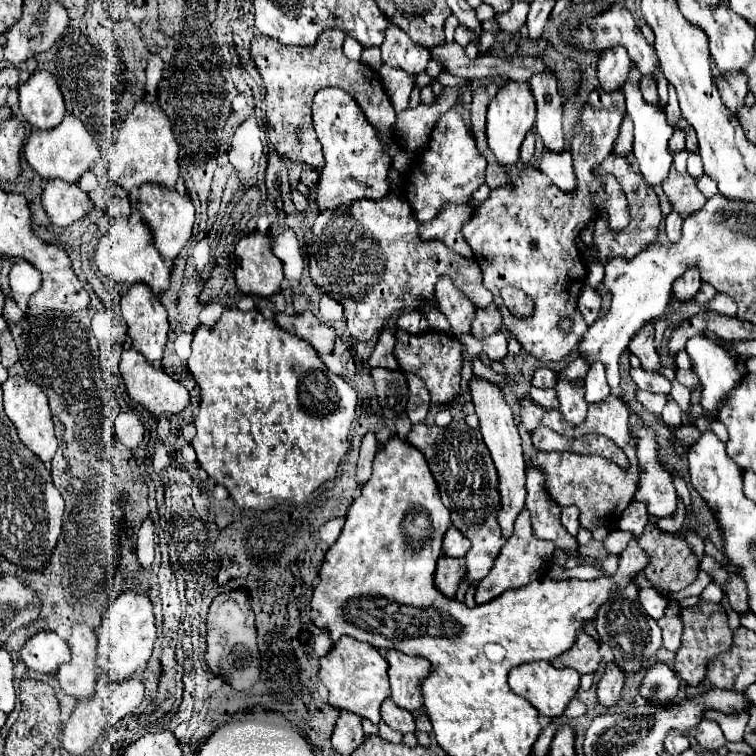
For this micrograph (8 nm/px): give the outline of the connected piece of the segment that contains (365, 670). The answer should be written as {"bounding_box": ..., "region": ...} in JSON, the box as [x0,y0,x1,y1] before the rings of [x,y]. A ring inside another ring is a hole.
{"bounding_box":[319,637,389,723],"region":[[[341,637],[333,649],[321,657],[319,679],[329,691],[329,703],[337,709],[357,713],[359,717],[369,719],[371,723],[379,723],[377,719],[379,707],[385,697],[389,697],[389,675],[387,675],[387,659],[369,643],[353,641],[353,637]]]}

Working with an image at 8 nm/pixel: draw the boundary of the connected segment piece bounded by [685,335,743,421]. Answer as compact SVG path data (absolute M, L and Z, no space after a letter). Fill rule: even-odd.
M703 335L691 337L685 345L685 351L689 353L693 371L703 387L701 407L705 417L713 421L725 395L735 387L735 383L741 381L743 375L737 369L737 361L723 347L711 343Z

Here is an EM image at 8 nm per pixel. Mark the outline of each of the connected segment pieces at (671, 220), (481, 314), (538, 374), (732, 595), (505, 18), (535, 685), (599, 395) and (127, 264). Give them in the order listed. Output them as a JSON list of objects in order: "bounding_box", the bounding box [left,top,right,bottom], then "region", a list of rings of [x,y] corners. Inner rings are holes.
[{"bounding_box":[665,209,683,243],"region":[[[673,209],[667,215],[667,219],[665,219],[665,231],[667,231],[669,241],[673,241],[673,243],[679,241],[679,237],[681,237],[681,223],[683,223],[683,217]]]},{"bounding_box":[471,303,501,337],"region":[[[493,303],[487,305],[485,309],[477,309],[471,335],[489,337],[489,335],[497,333],[499,329],[501,329],[501,313],[499,313],[499,309]]]},{"bounding_box":[531,367,557,389],"region":[[[541,367],[535,371],[531,383],[533,383],[533,387],[539,387],[539,389],[553,389],[553,381],[557,381],[557,373]]]},{"bounding_box":[723,575,749,615],"region":[[[731,575],[729,583],[723,587],[723,591],[727,593],[727,599],[729,599],[729,605],[731,605],[733,611],[737,611],[741,615],[741,613],[745,613],[749,609],[747,593],[745,593],[745,583],[741,583],[741,577]]]},{"bounding_box":[495,1,530,34],"region":[[[524,1],[514,2],[511,9],[495,17],[501,31],[513,34],[525,24],[530,5]]]},{"bounding_box":[509,661,581,717],"region":[[[533,661],[517,665],[509,671],[509,687],[513,693],[525,697],[541,715],[561,717],[579,689],[579,677],[581,675],[575,669],[555,669],[549,661]]]},{"bounding_box":[585,363,609,405],"region":[[[593,363],[585,377],[585,401],[595,405],[609,397],[609,385],[605,379],[605,367],[601,363]]]},{"bounding_box":[95,219,169,293],"region":[[[115,219],[95,249],[95,263],[105,277],[117,283],[143,281],[155,293],[161,293],[169,287],[169,267],[161,253],[157,253],[157,247],[153,245],[153,233],[149,233],[149,225],[145,225],[145,221],[131,223],[129,219]]]}]

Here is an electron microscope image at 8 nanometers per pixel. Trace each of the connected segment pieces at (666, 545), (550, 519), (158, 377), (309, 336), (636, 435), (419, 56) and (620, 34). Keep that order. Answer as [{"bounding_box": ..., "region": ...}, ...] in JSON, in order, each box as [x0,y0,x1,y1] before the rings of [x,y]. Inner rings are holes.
[{"bounding_box":[635,521,699,591],"region":[[[647,521],[645,525],[645,531],[635,537],[635,541],[639,543],[641,549],[645,549],[651,557],[653,557],[653,573],[645,573],[647,579],[653,583],[655,589],[659,591],[681,591],[685,589],[687,585],[691,585],[695,579],[697,579],[697,573],[699,573],[699,561],[693,553],[693,549],[689,547],[689,543],[685,541],[683,535],[679,533],[665,533],[657,527],[655,521]]]},{"bounding_box":[525,469,579,553],"region":[[[527,469],[527,499],[525,499],[525,509],[531,513],[531,525],[533,525],[533,535],[537,539],[549,539],[553,541],[559,549],[569,553],[577,553],[579,545],[577,539],[571,537],[563,525],[559,523],[559,513],[561,507],[551,499],[541,493],[541,473],[537,469]]]},{"bounding_box":[119,345,189,415],"region":[[[133,345],[123,349],[119,369],[121,369],[121,377],[125,381],[125,387],[129,391],[129,397],[135,403],[149,409],[153,415],[159,415],[159,413],[171,415],[171,413],[177,413],[189,405],[189,391],[181,383],[177,383],[173,377],[169,377],[161,365],[149,363]]]},{"bounding_box":[275,311,335,355],"region":[[[311,311],[293,315],[293,317],[279,313],[275,321],[281,329],[305,339],[319,355],[327,355],[335,347],[335,329],[321,323]]]},{"bounding_box":[629,409,677,517],"region":[[[629,409],[629,427],[631,427],[631,435],[635,439],[637,459],[639,459],[639,467],[641,467],[641,477],[639,477],[637,493],[635,493],[633,499],[639,501],[639,503],[643,503],[647,507],[649,515],[653,515],[653,517],[669,517],[675,511],[675,507],[677,507],[677,493],[675,493],[675,487],[671,483],[669,469],[659,459],[659,445],[657,445],[657,439],[655,439],[655,433],[631,409]]]},{"bounding_box":[381,25,431,73],"region":[[[391,25],[385,31],[385,41],[381,43],[381,57],[385,65],[401,67],[409,73],[423,73],[431,61],[429,49],[415,45],[399,25]]]},{"bounding_box":[559,3,659,75],"region":[[[613,3],[607,7],[607,11],[603,11],[601,15],[595,15],[593,19],[587,19],[585,23],[581,25],[561,25],[559,27],[559,35],[563,39],[565,45],[577,49],[577,51],[583,51],[583,53],[591,53],[591,51],[603,51],[607,47],[621,45],[629,51],[633,63],[637,65],[637,69],[643,73],[643,75],[653,75],[655,69],[659,67],[659,59],[657,59],[657,53],[651,45],[647,45],[645,37],[641,35],[635,19],[631,17],[631,13],[621,5],[621,3]]]}]

